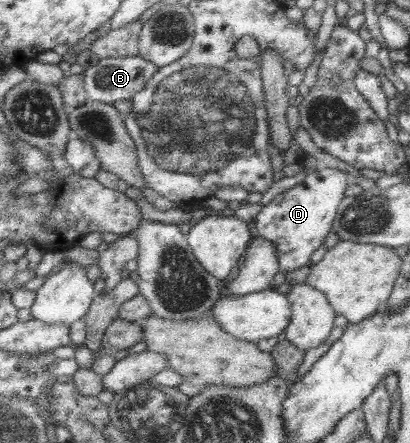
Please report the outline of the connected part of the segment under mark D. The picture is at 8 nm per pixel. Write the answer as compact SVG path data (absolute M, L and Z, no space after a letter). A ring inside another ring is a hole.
M322 166L309 171L309 175L291 189L277 195L271 202L261 208L254 220L255 235L262 236L265 240L270 240L276 244L281 261L281 272L294 271L303 266L311 267L310 256L324 244L326 236L333 232L336 214L339 212L339 206L347 197L346 190L350 184L350 176L338 169Z

